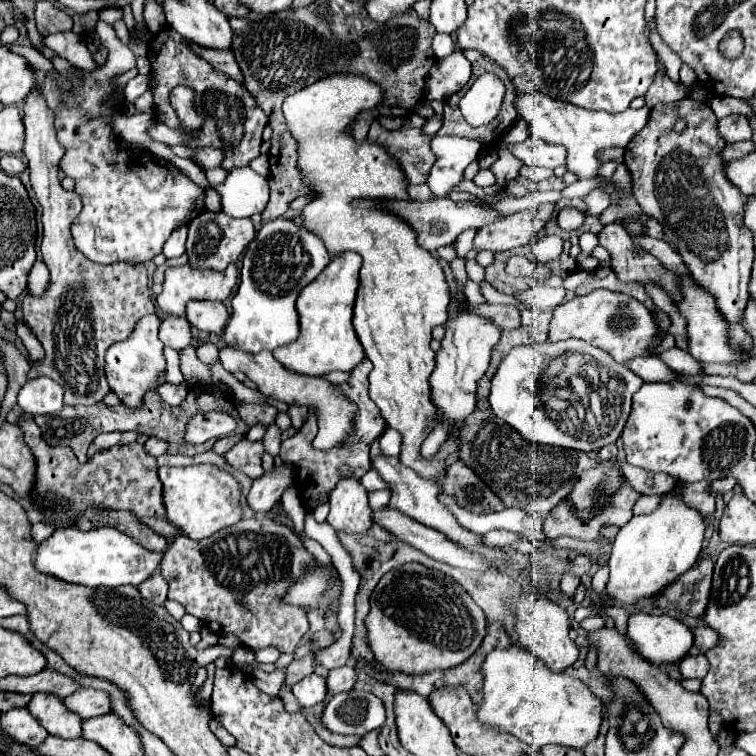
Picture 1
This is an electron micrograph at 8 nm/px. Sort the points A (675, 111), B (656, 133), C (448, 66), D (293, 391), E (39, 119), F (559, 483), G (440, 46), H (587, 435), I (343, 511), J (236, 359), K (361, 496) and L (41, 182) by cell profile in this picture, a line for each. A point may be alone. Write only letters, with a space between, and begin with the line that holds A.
A B
C
D J
E L
F
G
H
I K

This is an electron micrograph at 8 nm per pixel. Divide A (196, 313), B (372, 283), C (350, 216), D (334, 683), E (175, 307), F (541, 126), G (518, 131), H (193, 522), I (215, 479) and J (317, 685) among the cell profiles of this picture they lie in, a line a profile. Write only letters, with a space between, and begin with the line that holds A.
A
B C
D
E
F
G
H I
J

